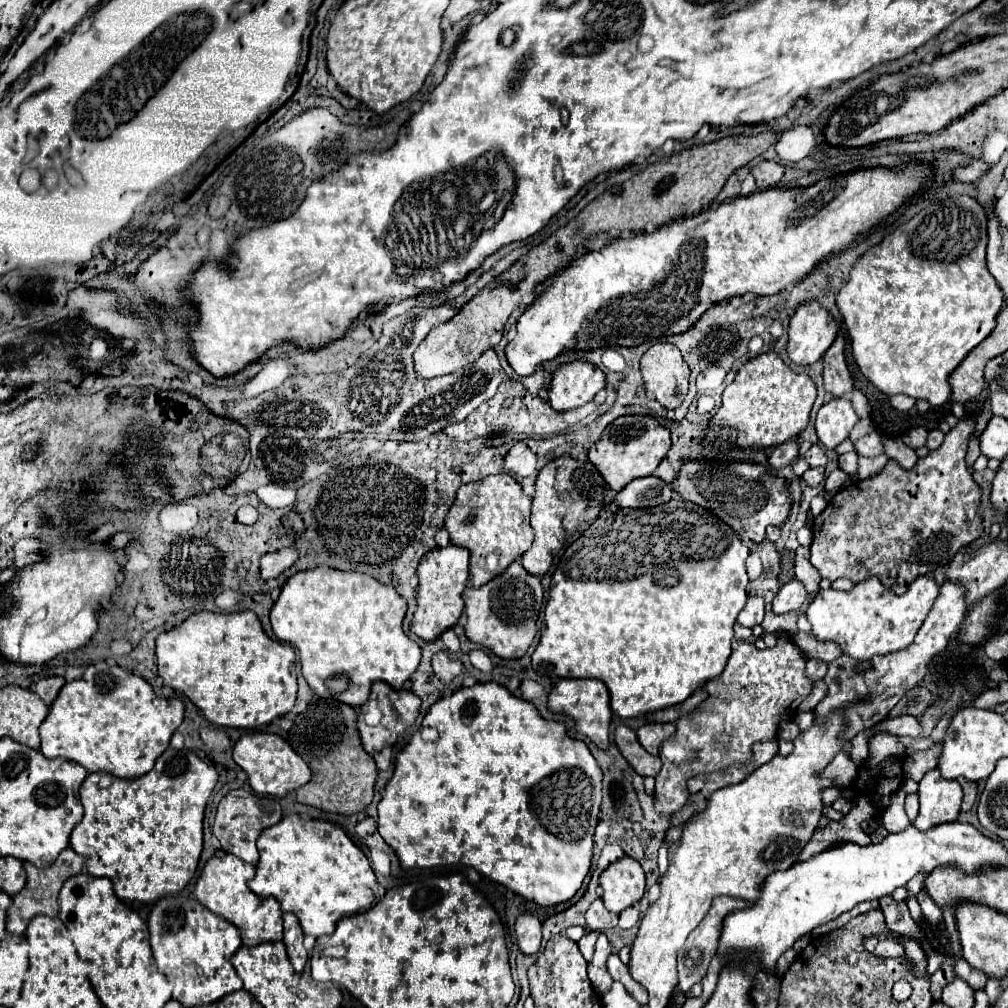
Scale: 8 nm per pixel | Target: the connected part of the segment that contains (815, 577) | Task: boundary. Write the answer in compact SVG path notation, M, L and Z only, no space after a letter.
M805 546L797 548L797 556L795 556L795 580L799 580L807 588L809 598L817 596L821 576L811 566L811 562L809 562L809 548L805 548Z

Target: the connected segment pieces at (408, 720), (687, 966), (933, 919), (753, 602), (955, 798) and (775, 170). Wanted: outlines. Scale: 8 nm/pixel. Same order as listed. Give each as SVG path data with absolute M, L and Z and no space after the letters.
M385 682L373 684L371 698L377 700L383 718L377 726L367 726L363 716L359 716L359 732L363 748L375 756L385 746L395 744L399 734L403 734L417 720L421 698L409 690L393 690Z
M717 896L701 920L701 924L689 934L681 956L677 958L679 970L679 988L687 994L693 984L701 982L707 976L707 968L717 950L717 932L721 932L721 916L725 912L733 912L733 908L741 908L741 904L749 904L745 900Z
M919 892L919 896L917 896L917 900L919 900L919 904L921 904L921 910L923 910L923 914L927 916L927 924L929 926L939 926L941 922L943 922L943 912L935 906L935 902L927 896L927 892Z
M759 596L749 598L747 604L745 604L745 608L741 610L737 622L741 626L745 626L745 628L753 628L753 626L761 624L763 622L763 600Z
M937 768L927 772L925 778L919 782L921 810L913 826L925 832L937 824L955 822L959 816L961 798L963 798L963 792L957 780L945 780L937 772Z
M773 160L759 162L751 168L751 174L755 176L761 190L773 188L783 178L783 172L785 172L785 166L781 166L779 162L773 162Z

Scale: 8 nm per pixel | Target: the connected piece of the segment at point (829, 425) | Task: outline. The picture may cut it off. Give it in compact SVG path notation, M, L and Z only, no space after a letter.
M831 398L817 412L815 430L817 430L819 442L829 450L837 448L843 440L849 438L857 420L859 418L849 398Z

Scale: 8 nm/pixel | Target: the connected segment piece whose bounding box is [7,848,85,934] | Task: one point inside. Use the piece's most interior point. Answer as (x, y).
(39, 896)

